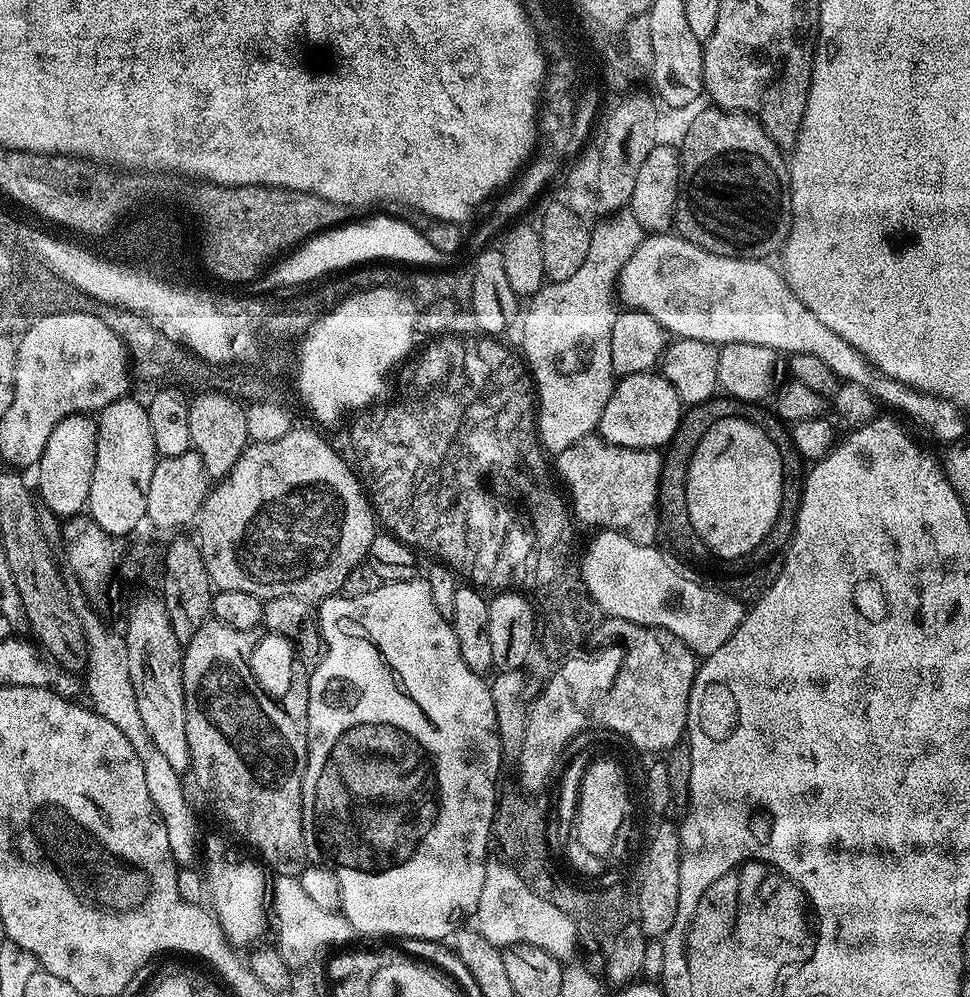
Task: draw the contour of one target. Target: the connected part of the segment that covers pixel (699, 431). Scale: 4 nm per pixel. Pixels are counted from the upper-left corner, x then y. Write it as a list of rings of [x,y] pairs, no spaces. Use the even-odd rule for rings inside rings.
[[[715,396],[704,403],[691,405],[681,415],[672,446],[677,454],[677,461],[688,465],[696,452],[696,446],[704,441],[707,430],[710,430],[711,426],[714,426],[715,422],[720,421],[722,418],[740,417],[762,429],[763,433],[770,438],[770,442],[778,447],[783,468],[782,504],[780,505],[778,518],[775,519],[774,526],[771,527],[769,534],[766,534],[766,539],[784,540],[790,544],[792,536],[796,531],[796,512],[800,509],[806,464],[793,444],[791,431],[787,428],[787,425],[773,411],[769,410],[768,412],[764,407],[766,406],[755,401],[743,401],[729,396]]]

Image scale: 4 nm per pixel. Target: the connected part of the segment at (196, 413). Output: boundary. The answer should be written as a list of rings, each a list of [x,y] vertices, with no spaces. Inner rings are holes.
[[[224,390],[202,392],[193,395],[188,406],[192,448],[202,458],[202,466],[206,466],[209,477],[216,482],[224,480],[250,443],[246,430],[245,405],[240,405],[239,399],[233,399]]]

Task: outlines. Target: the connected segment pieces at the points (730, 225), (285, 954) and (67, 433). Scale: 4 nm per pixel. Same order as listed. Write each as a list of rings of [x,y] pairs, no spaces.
[[[708,106],[705,112],[698,113],[689,122],[688,129],[684,132],[684,141],[678,144],[678,151],[680,153],[680,193],[676,199],[674,228],[683,240],[694,242],[699,248],[705,248],[708,252],[743,260],[762,260],[771,257],[771,252],[779,253],[783,249],[784,241],[788,239],[788,231],[792,228],[792,190],[788,187],[790,164],[785,153],[766,134],[766,130],[762,130],[757,120],[742,112],[730,112],[723,108]]]
[[[276,876],[270,884],[270,916],[276,919],[276,940],[281,958],[286,966],[306,966],[315,964],[318,955],[323,948],[331,944],[344,946],[348,939],[354,936],[350,922],[344,917],[344,913],[337,910],[322,910],[322,906],[312,901],[302,890],[302,882],[294,876]]]
[[[88,414],[64,418],[54,428],[54,434],[50,434],[44,453],[40,455],[38,496],[43,507],[48,507],[56,516],[71,518],[81,515],[88,507],[90,482],[94,478],[96,425],[97,421]]]

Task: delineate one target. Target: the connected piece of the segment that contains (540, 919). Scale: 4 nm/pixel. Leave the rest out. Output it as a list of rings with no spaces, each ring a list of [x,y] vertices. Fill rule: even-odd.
[[[492,868],[478,900],[474,924],[488,942],[501,948],[516,944],[532,945],[542,949],[553,958],[567,962],[578,947],[577,935],[572,933],[572,924],[565,919],[566,914],[556,906],[534,894],[525,883],[521,883],[512,872],[504,868]]]

